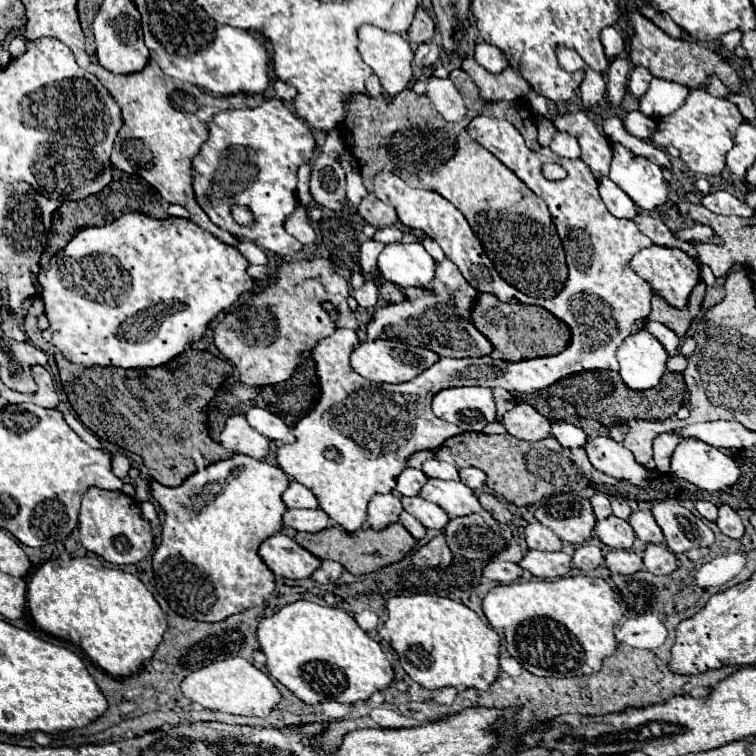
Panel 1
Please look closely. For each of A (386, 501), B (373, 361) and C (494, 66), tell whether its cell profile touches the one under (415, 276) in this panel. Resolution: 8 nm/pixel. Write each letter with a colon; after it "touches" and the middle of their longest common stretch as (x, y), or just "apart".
A: apart
B: apart
C: apart

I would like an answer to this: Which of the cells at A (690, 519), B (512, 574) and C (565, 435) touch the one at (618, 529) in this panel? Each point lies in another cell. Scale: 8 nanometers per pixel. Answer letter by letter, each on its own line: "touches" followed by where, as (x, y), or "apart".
A: apart
B: apart
C: apart

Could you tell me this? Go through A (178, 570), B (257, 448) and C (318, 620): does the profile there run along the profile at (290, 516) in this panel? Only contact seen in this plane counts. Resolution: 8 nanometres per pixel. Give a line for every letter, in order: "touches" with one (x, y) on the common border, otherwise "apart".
A: touches (281, 518)
B: apart
C: apart

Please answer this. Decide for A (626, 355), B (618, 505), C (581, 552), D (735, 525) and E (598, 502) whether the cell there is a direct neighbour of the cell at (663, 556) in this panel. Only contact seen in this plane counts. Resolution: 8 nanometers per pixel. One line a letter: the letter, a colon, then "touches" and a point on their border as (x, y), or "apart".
A: apart
B: apart
C: apart
D: apart
E: apart

